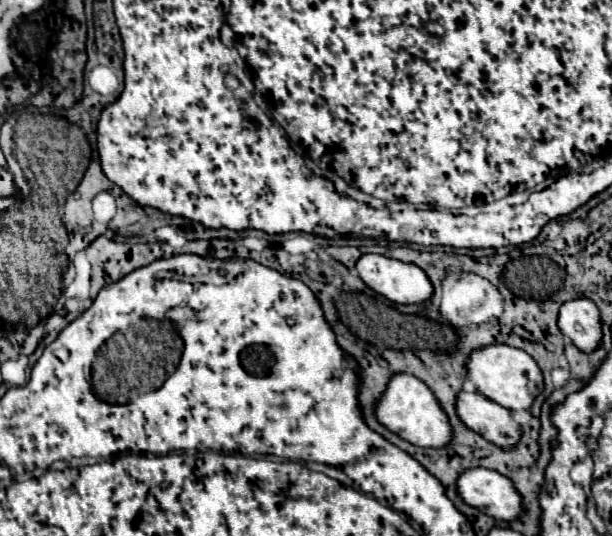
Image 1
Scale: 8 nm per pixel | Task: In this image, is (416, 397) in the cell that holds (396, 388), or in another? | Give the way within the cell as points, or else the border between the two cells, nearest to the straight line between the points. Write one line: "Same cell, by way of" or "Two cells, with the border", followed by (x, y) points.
Same cell, by way of (406, 396)

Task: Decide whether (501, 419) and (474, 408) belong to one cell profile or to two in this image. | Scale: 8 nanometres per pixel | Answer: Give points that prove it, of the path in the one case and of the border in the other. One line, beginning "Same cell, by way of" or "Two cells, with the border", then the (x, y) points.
Same cell, by way of (488, 409)

